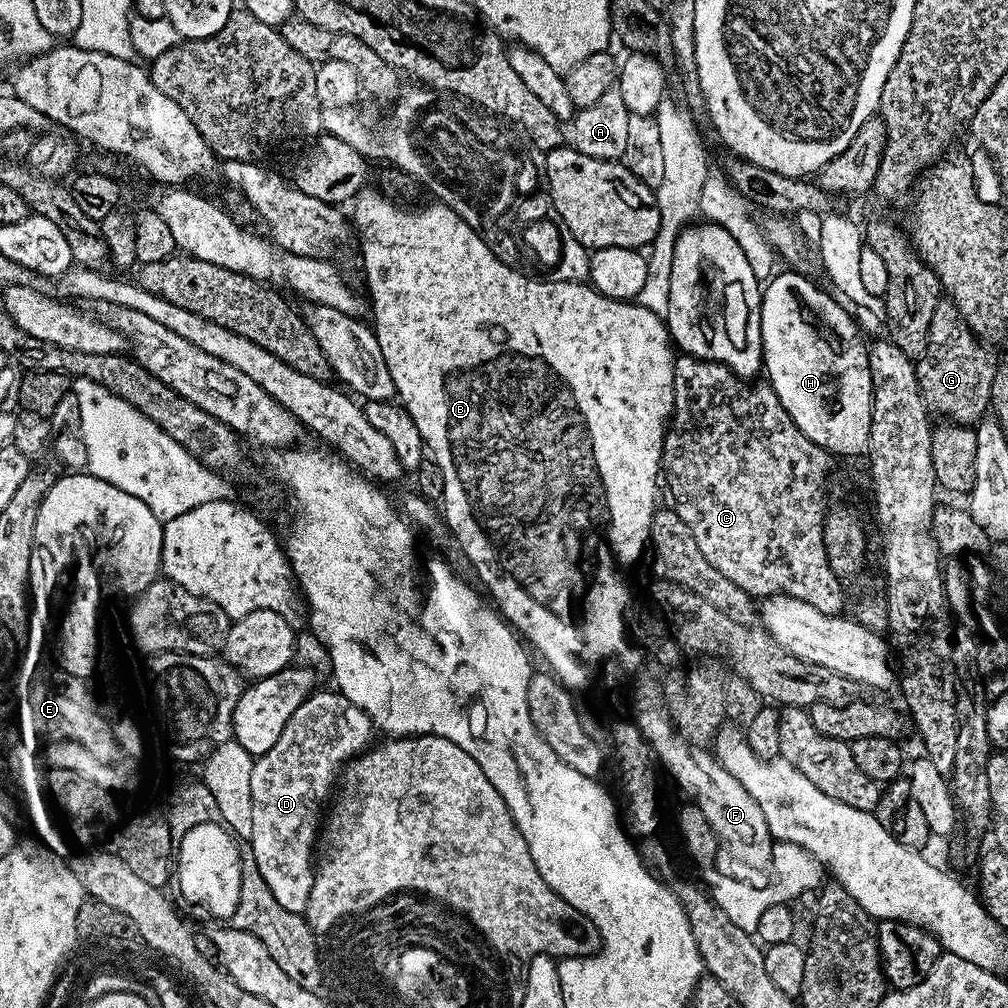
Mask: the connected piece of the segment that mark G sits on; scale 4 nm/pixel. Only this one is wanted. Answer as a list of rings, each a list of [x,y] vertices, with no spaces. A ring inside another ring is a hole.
[[[941,299],[934,318],[930,318],[926,350],[915,361],[920,399],[929,413],[937,412],[945,421],[969,426],[985,419],[992,402],[990,386],[994,386],[998,360],[983,347],[987,348],[980,337],[969,330],[952,301]]]

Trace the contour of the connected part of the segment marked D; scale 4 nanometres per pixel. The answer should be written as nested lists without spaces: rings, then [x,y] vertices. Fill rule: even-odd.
[[[313,691],[312,695],[290,714],[290,722],[282,730],[278,742],[266,750],[266,754],[255,757],[250,774],[250,798],[254,802],[254,822],[250,847],[254,862],[258,864],[258,874],[266,878],[270,894],[278,901],[278,906],[291,912],[304,913],[310,898],[314,875],[314,849],[318,844],[318,833],[322,828],[322,817],[326,805],[333,795],[338,777],[348,761],[367,752],[373,743],[374,725],[368,713],[362,711],[354,702],[350,702],[339,691]]]

